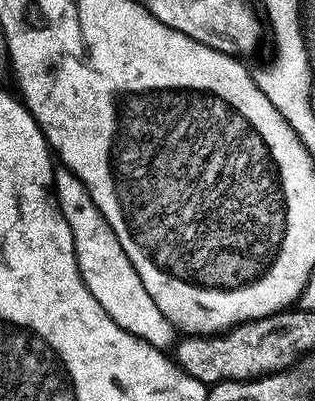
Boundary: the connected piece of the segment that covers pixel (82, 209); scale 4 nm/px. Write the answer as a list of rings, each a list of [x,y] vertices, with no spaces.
[[[55,166],[52,190],[64,213],[64,221],[68,221],[68,229],[82,231],[82,235],[91,235],[93,239],[103,239],[114,243],[114,255],[118,255],[118,259],[122,259],[121,265],[116,261],[103,262],[101,278],[104,282],[110,283],[110,287],[94,287],[90,291],[92,297],[96,297],[96,301],[100,301],[104,313],[108,313],[108,317],[112,317],[112,321],[116,321],[116,325],[120,325],[120,329],[140,337],[148,345],[163,349],[173,348],[176,343],[175,327],[170,324],[168,317],[164,317],[164,313],[160,313],[160,309],[156,309],[156,301],[152,301],[152,297],[148,297],[148,289],[144,289],[144,281],[140,281],[140,273],[136,273],[132,261],[128,261],[116,233],[112,233],[112,225],[108,225],[108,221],[104,221],[100,209],[96,209],[88,189],[84,189],[80,177],[76,177],[76,173],[72,173],[67,167]]]

